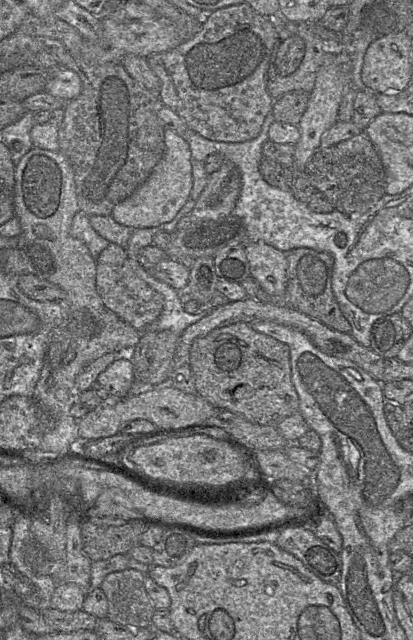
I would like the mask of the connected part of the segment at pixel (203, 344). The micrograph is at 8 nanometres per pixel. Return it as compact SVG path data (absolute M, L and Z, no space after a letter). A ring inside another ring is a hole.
M248 323L219 327L196 338L190 348L189 365L197 394L217 409L228 410L263 426L277 426L283 419L299 411L299 398L292 383L289 346L255 331Z

